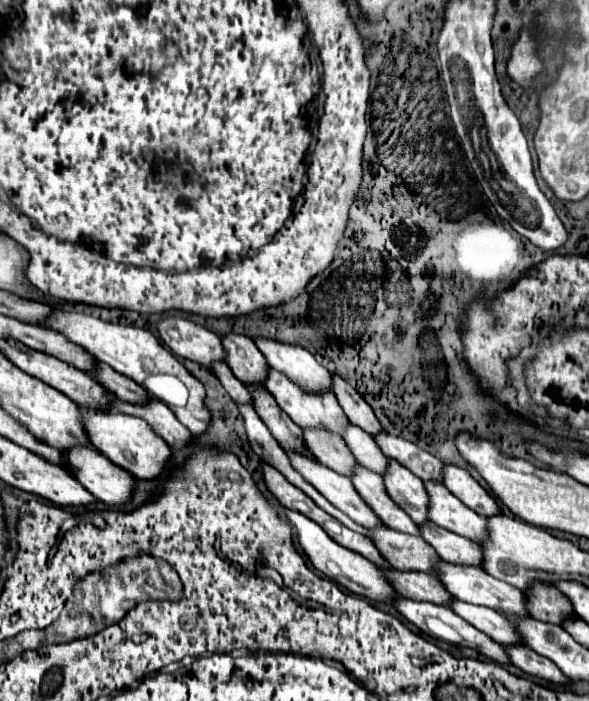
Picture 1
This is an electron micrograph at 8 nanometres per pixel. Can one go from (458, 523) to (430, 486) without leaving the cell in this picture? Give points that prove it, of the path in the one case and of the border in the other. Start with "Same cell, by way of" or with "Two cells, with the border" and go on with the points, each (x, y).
Same cell, by way of (460, 511)

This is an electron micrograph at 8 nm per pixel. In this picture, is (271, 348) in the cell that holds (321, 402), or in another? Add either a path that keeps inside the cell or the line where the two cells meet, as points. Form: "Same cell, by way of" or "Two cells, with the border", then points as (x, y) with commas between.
Two cells, with the border (268, 366), (277, 369), (277, 371), (289, 377), (291, 381), (297, 383), (305, 391), (321, 392), (322, 390), (330, 390)

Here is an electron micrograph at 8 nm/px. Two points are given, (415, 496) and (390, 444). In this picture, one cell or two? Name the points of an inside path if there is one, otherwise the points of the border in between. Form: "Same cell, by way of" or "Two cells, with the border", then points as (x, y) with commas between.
Two cells, with the border (388, 458), (401, 462), (401, 465), (404, 465), (413, 475), (420, 477), (424, 482)

